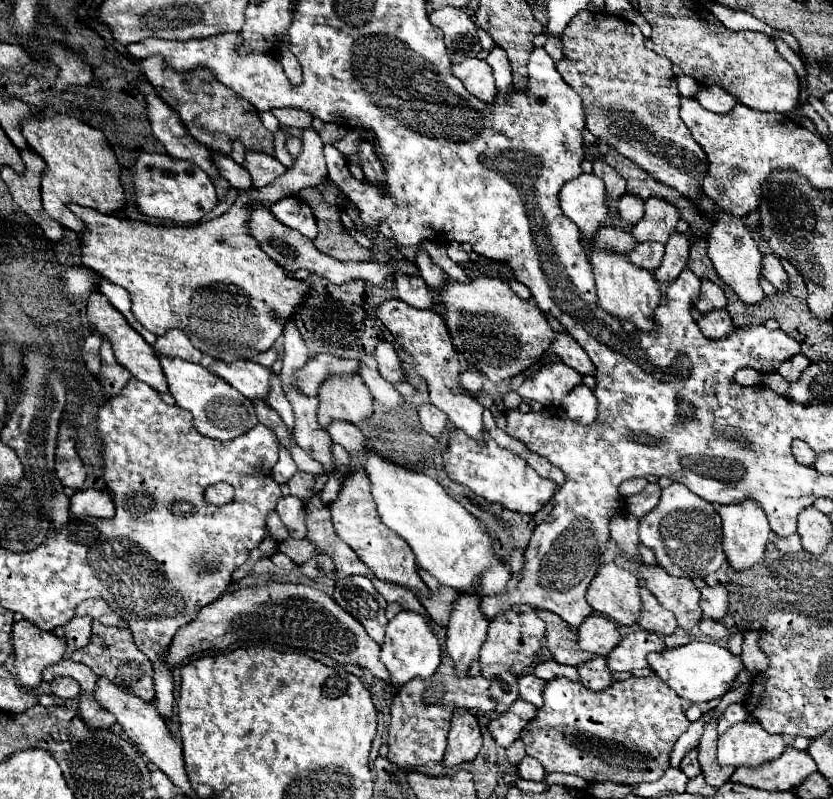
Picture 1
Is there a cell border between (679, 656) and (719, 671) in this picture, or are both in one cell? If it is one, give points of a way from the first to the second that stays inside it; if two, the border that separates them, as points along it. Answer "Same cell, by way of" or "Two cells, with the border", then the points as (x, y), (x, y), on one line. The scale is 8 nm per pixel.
Same cell, by way of (702, 663)

